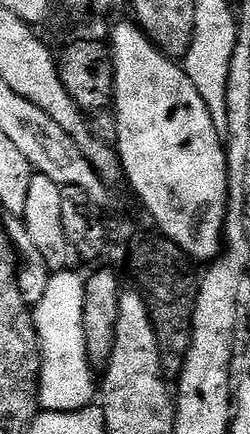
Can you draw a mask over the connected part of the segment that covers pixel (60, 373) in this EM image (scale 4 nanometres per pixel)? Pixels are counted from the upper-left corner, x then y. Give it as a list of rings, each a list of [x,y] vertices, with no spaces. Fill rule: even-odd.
[[[60,269],[51,276],[46,285],[46,293],[34,307],[34,335],[40,341],[40,394],[38,403],[45,411],[76,411],[93,406],[98,395],[98,383],[92,380],[93,368],[86,353],[86,333],[84,332],[84,280],[85,276],[75,275],[69,269]]]

